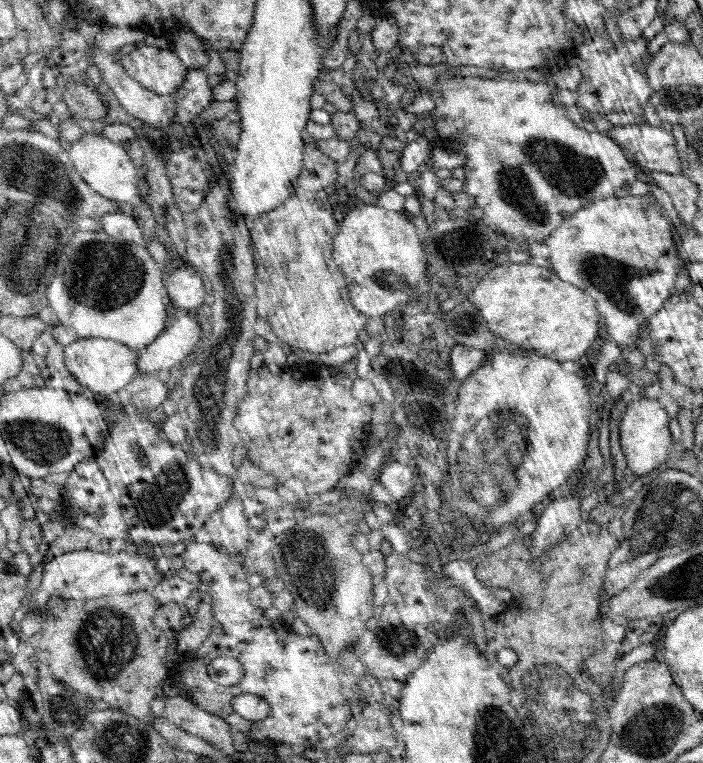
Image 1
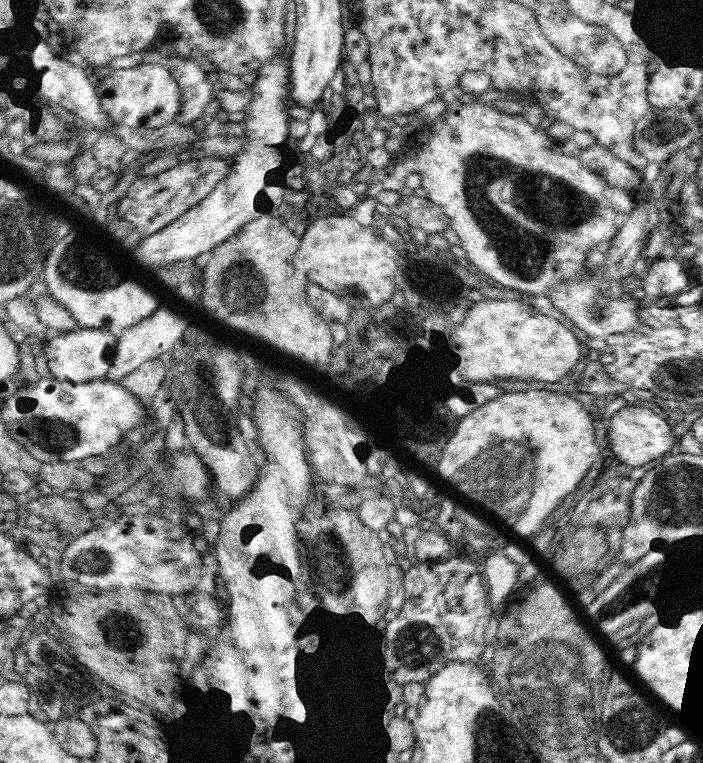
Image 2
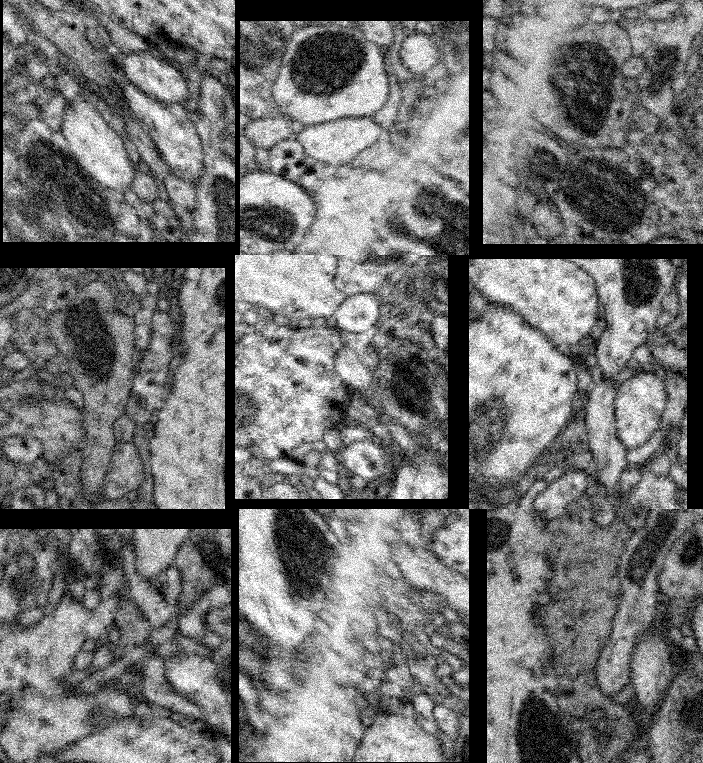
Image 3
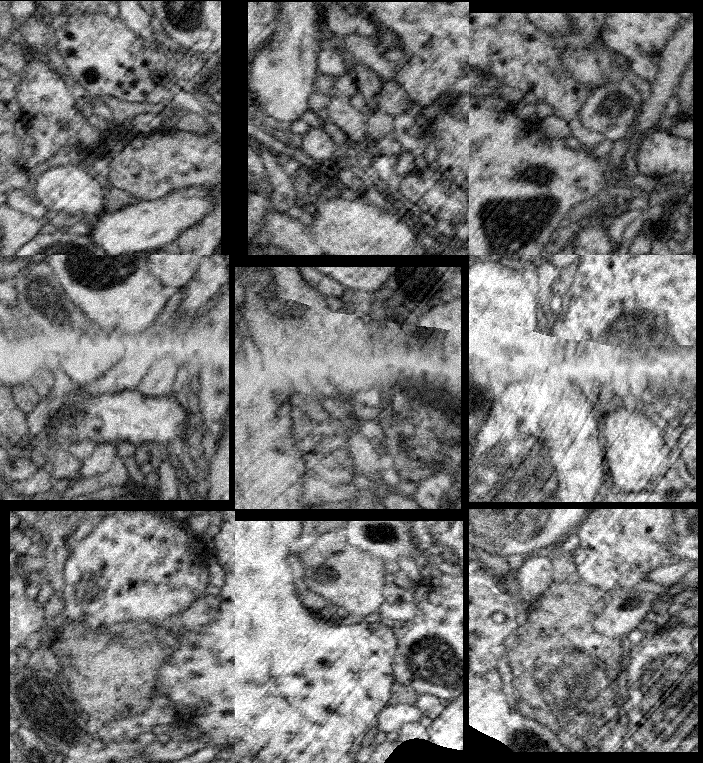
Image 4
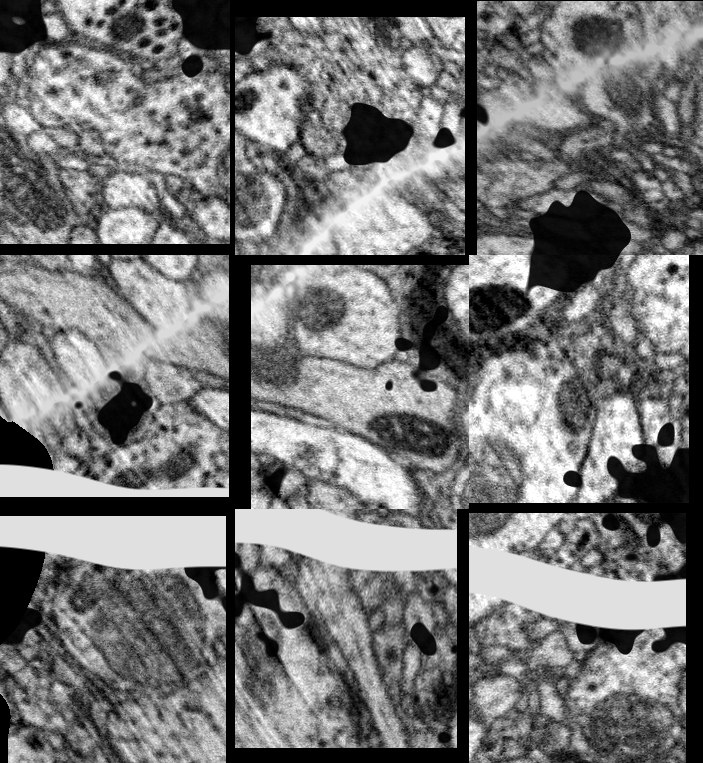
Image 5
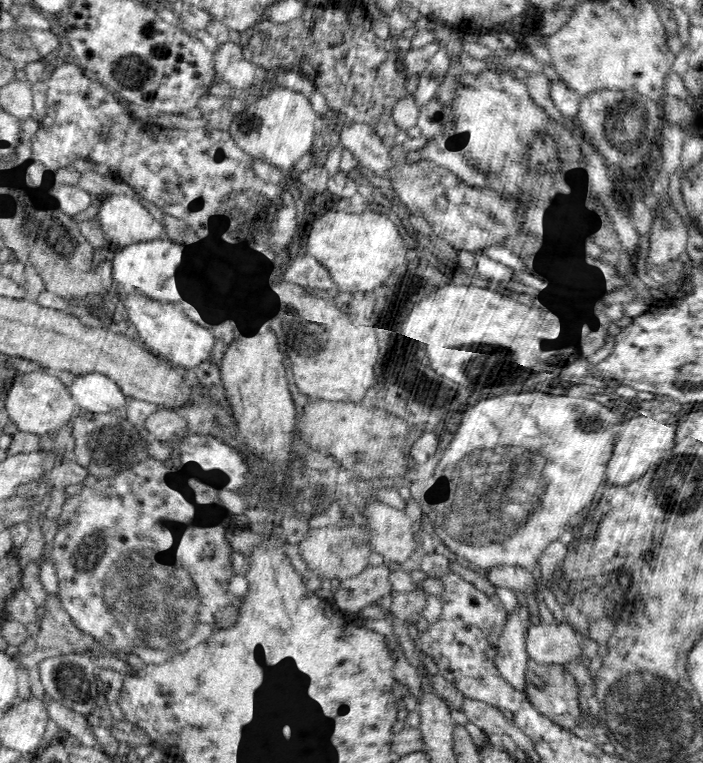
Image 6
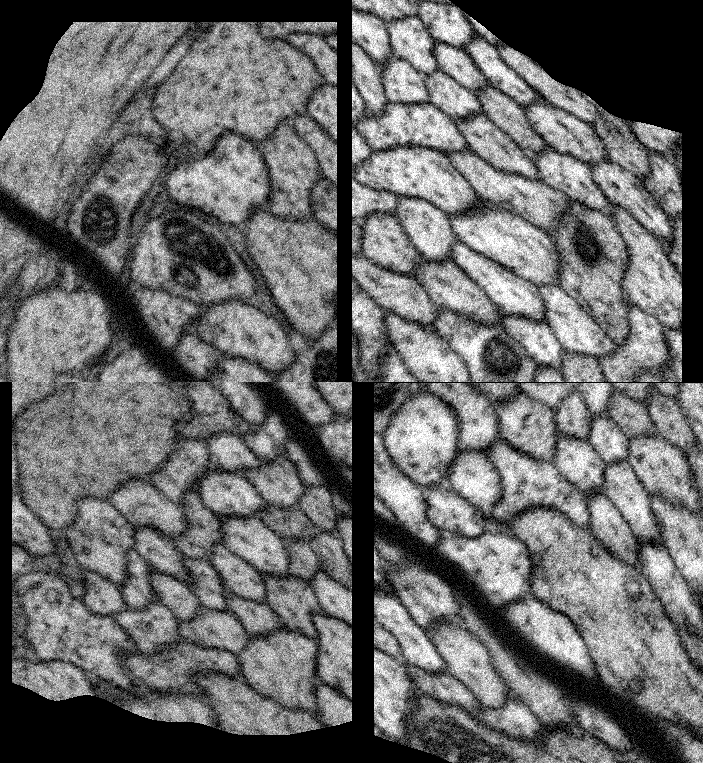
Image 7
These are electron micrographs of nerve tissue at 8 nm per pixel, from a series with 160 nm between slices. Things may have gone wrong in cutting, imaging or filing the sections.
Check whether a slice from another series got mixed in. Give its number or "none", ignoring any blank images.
7

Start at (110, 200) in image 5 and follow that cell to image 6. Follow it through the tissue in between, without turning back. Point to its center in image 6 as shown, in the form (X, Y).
(124, 219)

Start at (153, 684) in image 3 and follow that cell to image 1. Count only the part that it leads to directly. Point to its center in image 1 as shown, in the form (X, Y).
(684, 193)

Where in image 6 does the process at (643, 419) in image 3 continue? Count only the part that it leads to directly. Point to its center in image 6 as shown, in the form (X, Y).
(646, 437)

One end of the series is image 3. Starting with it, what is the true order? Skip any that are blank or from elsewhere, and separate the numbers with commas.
3, 1, 2, 4, 6, 5

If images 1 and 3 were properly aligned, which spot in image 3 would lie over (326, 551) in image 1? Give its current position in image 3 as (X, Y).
(104, 313)

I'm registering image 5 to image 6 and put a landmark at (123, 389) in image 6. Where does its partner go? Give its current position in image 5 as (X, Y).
(104, 349)

